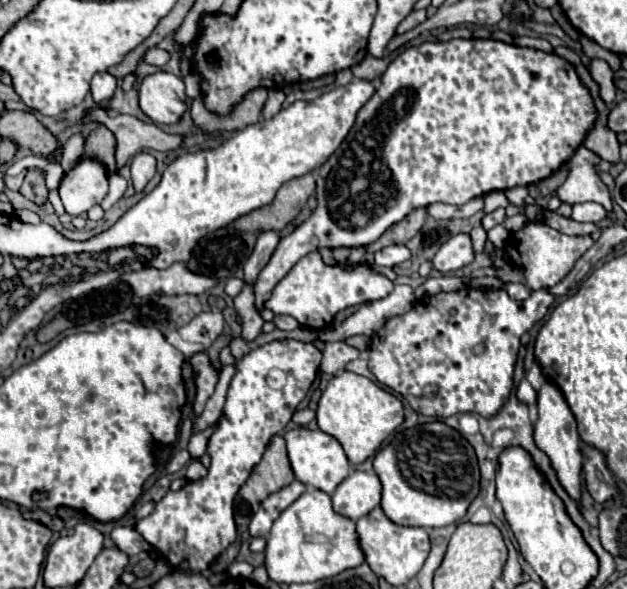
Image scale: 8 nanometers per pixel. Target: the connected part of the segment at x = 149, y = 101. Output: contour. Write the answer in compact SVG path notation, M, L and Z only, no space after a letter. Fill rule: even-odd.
M168 72L148 74L138 90L140 110L156 124L174 124L186 106L182 78Z

